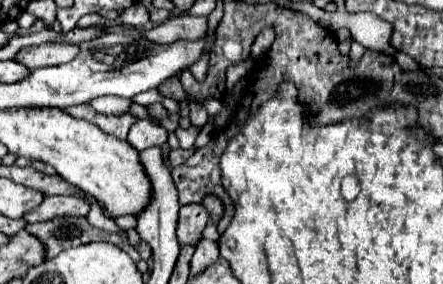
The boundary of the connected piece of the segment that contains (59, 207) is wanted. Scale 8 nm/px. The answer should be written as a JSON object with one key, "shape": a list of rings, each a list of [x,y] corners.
{"shape":[[[54,195],[54,197],[44,197],[44,201],[32,209],[32,213],[26,213],[24,219],[28,223],[38,223],[38,221],[50,221],[54,217],[64,217],[64,215],[86,215],[88,213],[88,203],[80,197],[72,195]]]}

